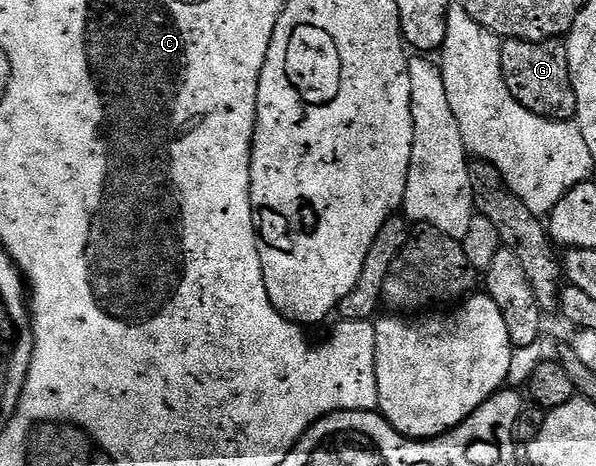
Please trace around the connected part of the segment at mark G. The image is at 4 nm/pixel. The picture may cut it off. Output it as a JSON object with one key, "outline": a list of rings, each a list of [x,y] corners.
{"outline":[[[506,38],[501,44],[501,75],[505,78],[505,84],[513,98],[518,99],[528,111],[558,121],[569,121],[576,116],[577,98],[575,97],[575,89],[571,85],[571,73],[569,72],[567,49],[564,42],[532,43],[526,39]]]}

